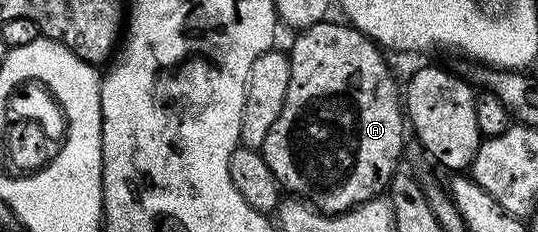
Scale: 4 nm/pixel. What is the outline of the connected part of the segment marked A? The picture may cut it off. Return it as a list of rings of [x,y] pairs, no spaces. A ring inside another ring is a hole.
[[[333,19],[321,21],[312,27],[301,30],[295,36],[298,38],[291,43],[290,49],[288,48],[290,58],[288,95],[284,99],[280,119],[276,119],[276,123],[272,123],[272,131],[268,131],[268,139],[264,139],[260,150],[268,163],[268,167],[272,167],[272,175],[276,175],[278,184],[295,196],[307,200],[322,213],[346,213],[347,210],[354,208],[356,204],[362,204],[381,196],[389,188],[391,179],[399,170],[400,165],[398,163],[404,151],[404,131],[406,132],[406,117],[402,108],[400,85],[394,82],[394,77],[390,74],[390,65],[386,62],[385,57],[387,54],[375,42],[371,41],[365,33],[355,29],[349,23],[339,21],[333,21]]]

